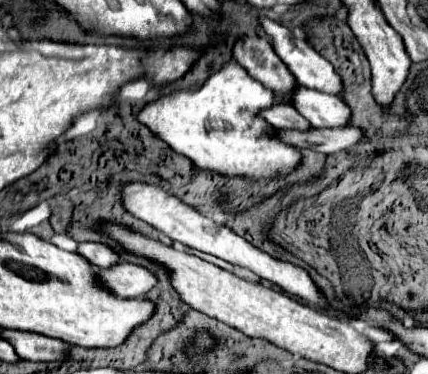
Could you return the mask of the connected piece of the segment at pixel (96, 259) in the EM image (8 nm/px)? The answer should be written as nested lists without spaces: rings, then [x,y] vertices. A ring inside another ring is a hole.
[[[96,242],[78,244],[76,254],[84,256],[96,268],[108,268],[108,266],[114,266],[118,262],[118,252],[116,250],[112,250],[106,244],[96,244]]]

